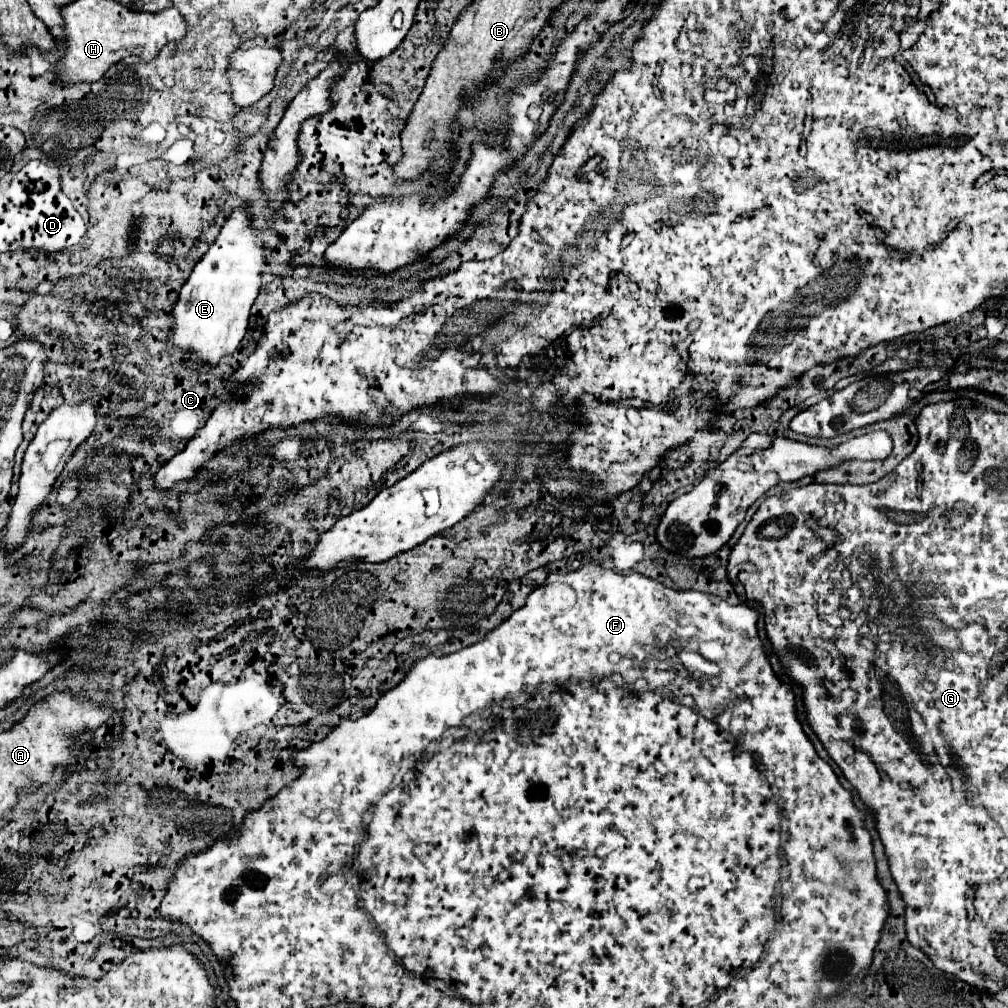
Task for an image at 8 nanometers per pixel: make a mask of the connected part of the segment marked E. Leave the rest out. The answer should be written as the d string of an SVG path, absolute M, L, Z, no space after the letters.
M234 212L222 226L218 240L196 264L180 290L172 310L174 322L168 340L174 348L182 350L188 360L220 366L226 356L238 349L248 330L250 308L258 296L262 280L260 272L264 266L264 250L256 242L258 236L248 224L250 218L246 214Z

